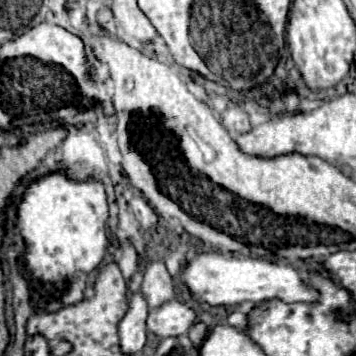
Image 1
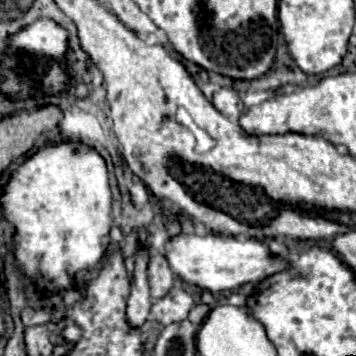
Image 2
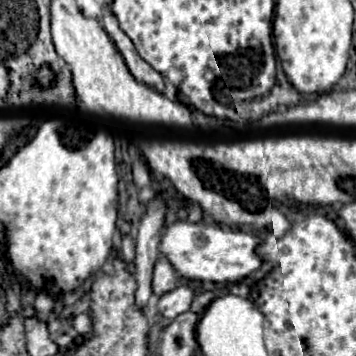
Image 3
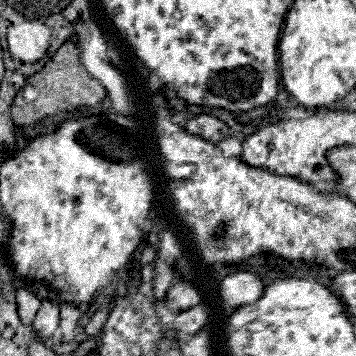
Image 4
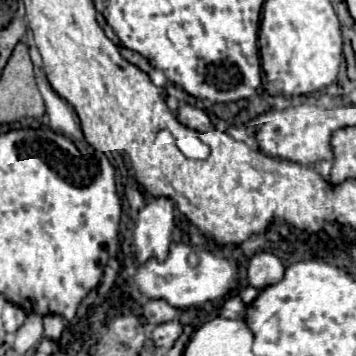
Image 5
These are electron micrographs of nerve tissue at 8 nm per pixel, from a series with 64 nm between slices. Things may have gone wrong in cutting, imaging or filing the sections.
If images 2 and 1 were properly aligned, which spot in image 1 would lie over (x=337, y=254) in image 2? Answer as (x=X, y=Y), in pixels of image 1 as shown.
(x=336, y=273)

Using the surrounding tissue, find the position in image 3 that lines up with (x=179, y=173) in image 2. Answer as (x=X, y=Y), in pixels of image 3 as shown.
(x=183, y=156)

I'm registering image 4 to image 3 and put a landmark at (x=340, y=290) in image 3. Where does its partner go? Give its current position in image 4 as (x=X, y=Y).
(x=320, y=343)

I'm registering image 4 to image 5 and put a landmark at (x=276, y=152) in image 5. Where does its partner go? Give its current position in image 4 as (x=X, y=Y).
(x=265, y=166)

